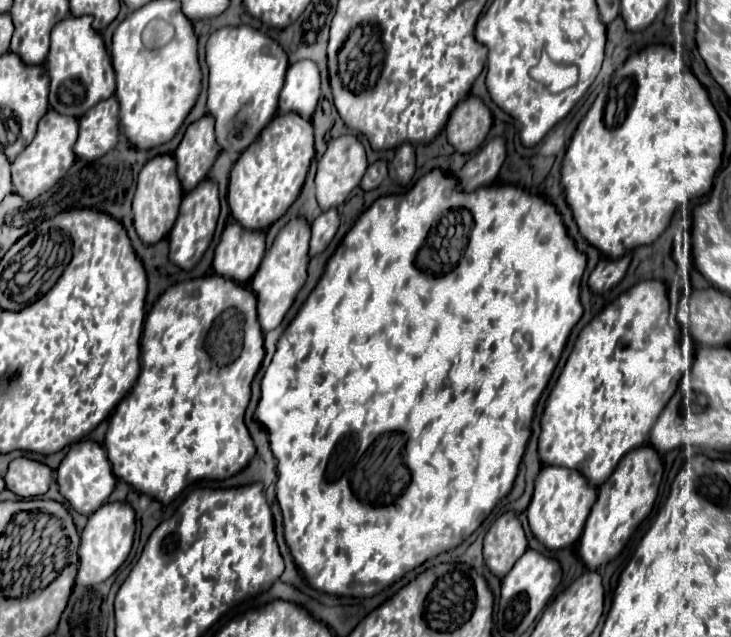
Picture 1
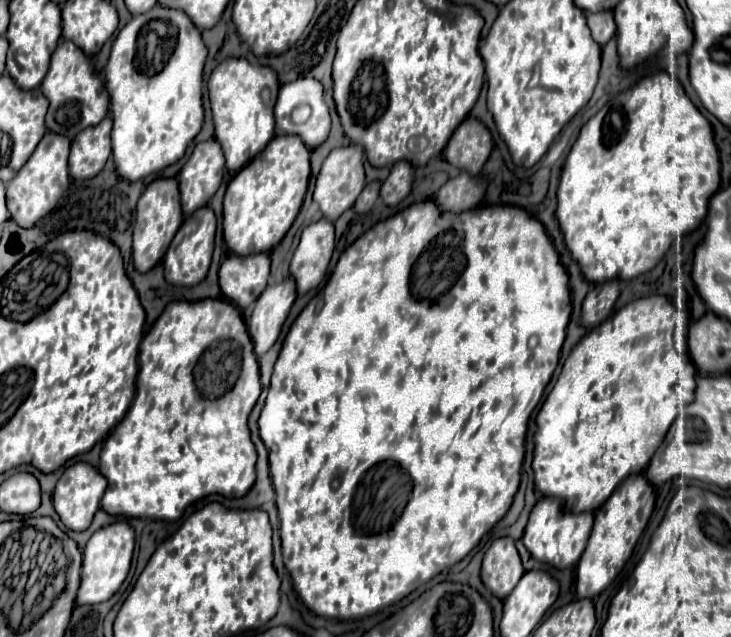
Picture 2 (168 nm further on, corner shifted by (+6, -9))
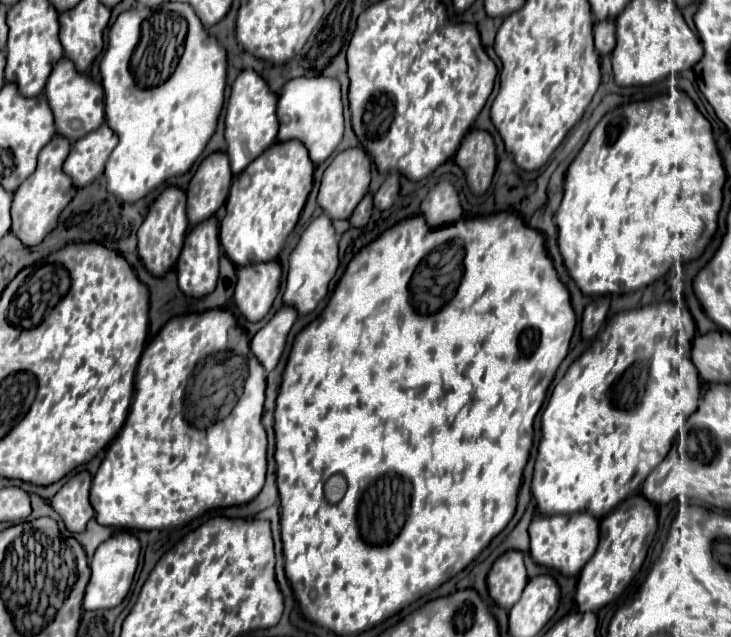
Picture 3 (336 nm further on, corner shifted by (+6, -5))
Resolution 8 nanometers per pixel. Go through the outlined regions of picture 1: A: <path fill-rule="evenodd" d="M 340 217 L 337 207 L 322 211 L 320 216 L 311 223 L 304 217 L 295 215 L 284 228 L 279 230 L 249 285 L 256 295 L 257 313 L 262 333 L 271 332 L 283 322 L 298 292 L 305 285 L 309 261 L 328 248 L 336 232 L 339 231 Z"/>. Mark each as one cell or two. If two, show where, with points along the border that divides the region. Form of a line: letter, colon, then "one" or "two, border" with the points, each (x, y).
A: two, border (310, 223), (308, 242), (308, 255), (310, 259)

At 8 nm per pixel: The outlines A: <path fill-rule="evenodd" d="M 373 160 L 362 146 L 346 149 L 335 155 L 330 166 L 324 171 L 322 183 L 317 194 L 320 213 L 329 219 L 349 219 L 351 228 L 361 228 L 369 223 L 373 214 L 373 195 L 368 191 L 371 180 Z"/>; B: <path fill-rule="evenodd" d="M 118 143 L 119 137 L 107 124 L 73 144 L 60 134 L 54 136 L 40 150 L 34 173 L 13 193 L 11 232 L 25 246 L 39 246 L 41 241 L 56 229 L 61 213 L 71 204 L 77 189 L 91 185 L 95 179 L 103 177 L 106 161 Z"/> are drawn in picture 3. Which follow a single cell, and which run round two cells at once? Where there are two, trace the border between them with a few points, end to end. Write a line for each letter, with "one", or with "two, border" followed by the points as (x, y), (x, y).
A: two, border (369, 192), (353, 209), (349, 218)
B: two, border (71, 144), (69, 152), (62, 163), (61, 170), (77, 188)

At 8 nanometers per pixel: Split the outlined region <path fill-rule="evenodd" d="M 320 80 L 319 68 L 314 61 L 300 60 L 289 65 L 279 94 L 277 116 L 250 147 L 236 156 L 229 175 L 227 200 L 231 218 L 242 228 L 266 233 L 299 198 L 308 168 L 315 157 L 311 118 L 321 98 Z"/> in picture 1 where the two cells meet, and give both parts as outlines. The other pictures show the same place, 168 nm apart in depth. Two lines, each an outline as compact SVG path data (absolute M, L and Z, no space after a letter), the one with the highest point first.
M300 60L289 65L279 94L277 113L298 113L311 121L321 98L320 80L319 68L314 61Z
M277 113L258 139L235 158L229 175L228 205L231 218L246 230L265 232L286 214L299 198L308 168L315 157L315 140L311 121L298 113Z

